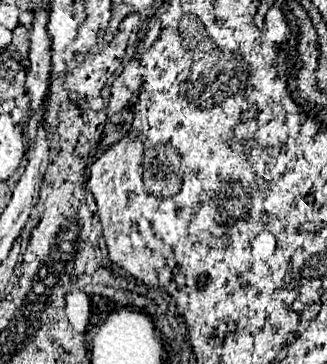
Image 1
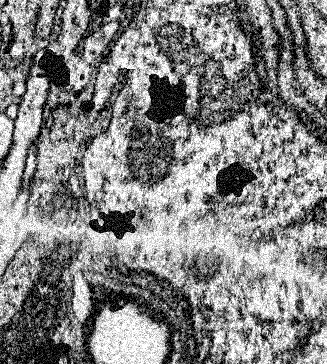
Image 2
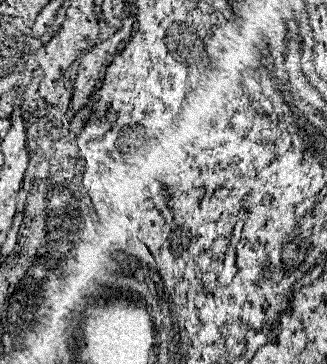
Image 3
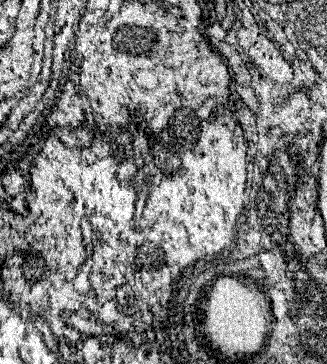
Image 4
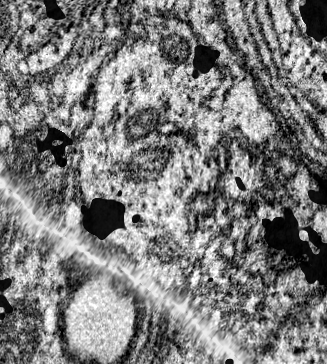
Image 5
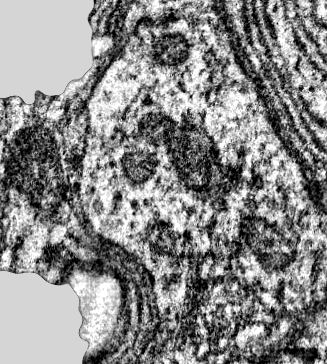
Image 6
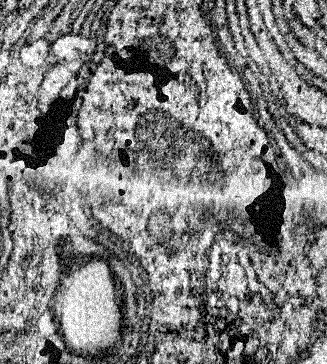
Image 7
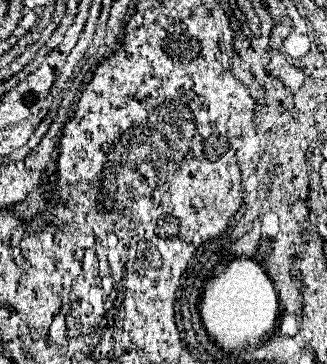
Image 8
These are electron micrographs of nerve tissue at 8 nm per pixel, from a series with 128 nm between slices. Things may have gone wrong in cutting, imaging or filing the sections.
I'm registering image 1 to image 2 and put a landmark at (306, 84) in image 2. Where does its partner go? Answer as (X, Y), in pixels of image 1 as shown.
(323, 81)

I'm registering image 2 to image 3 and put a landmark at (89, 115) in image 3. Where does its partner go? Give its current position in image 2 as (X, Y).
(103, 115)

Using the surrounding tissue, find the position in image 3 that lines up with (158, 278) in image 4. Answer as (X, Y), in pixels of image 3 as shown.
(169, 258)

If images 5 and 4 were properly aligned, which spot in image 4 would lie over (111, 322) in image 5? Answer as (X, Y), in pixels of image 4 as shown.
(229, 311)

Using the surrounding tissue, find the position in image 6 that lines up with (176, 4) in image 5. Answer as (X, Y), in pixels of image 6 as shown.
(180, 0)

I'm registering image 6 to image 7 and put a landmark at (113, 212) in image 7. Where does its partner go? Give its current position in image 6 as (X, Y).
(107, 214)

